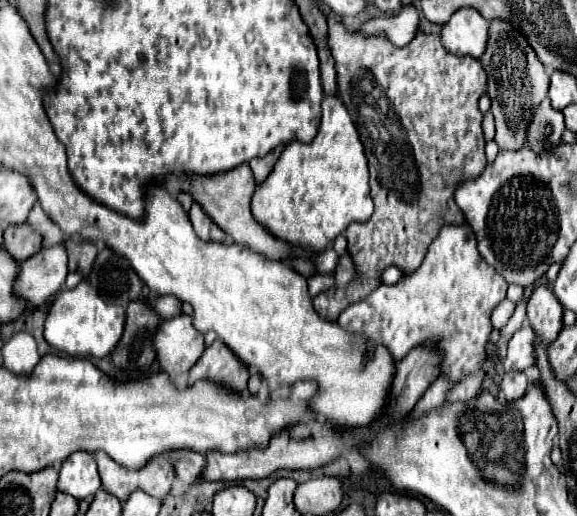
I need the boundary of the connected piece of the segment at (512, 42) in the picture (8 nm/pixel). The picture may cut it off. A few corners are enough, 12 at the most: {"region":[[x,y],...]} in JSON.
{"region":[[511,20],[481,56],[499,150],[527,144],[549,74]]}

